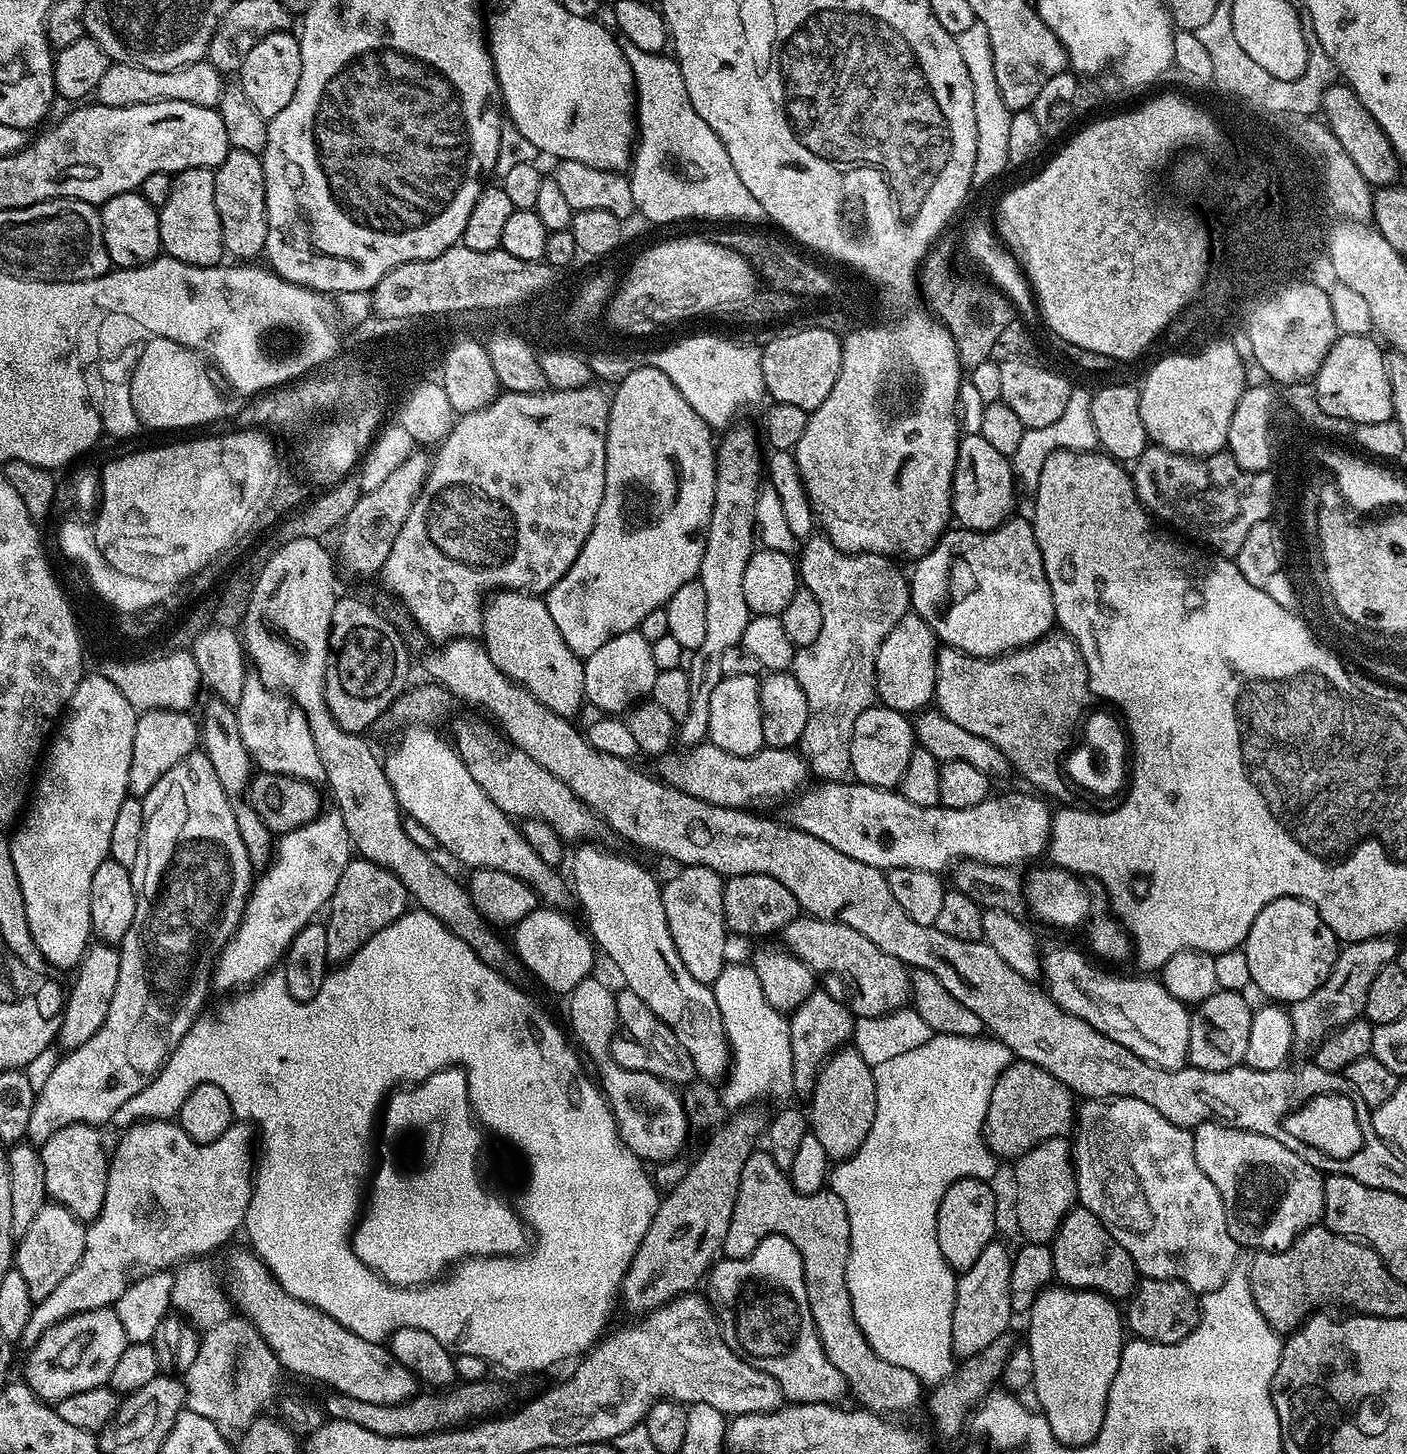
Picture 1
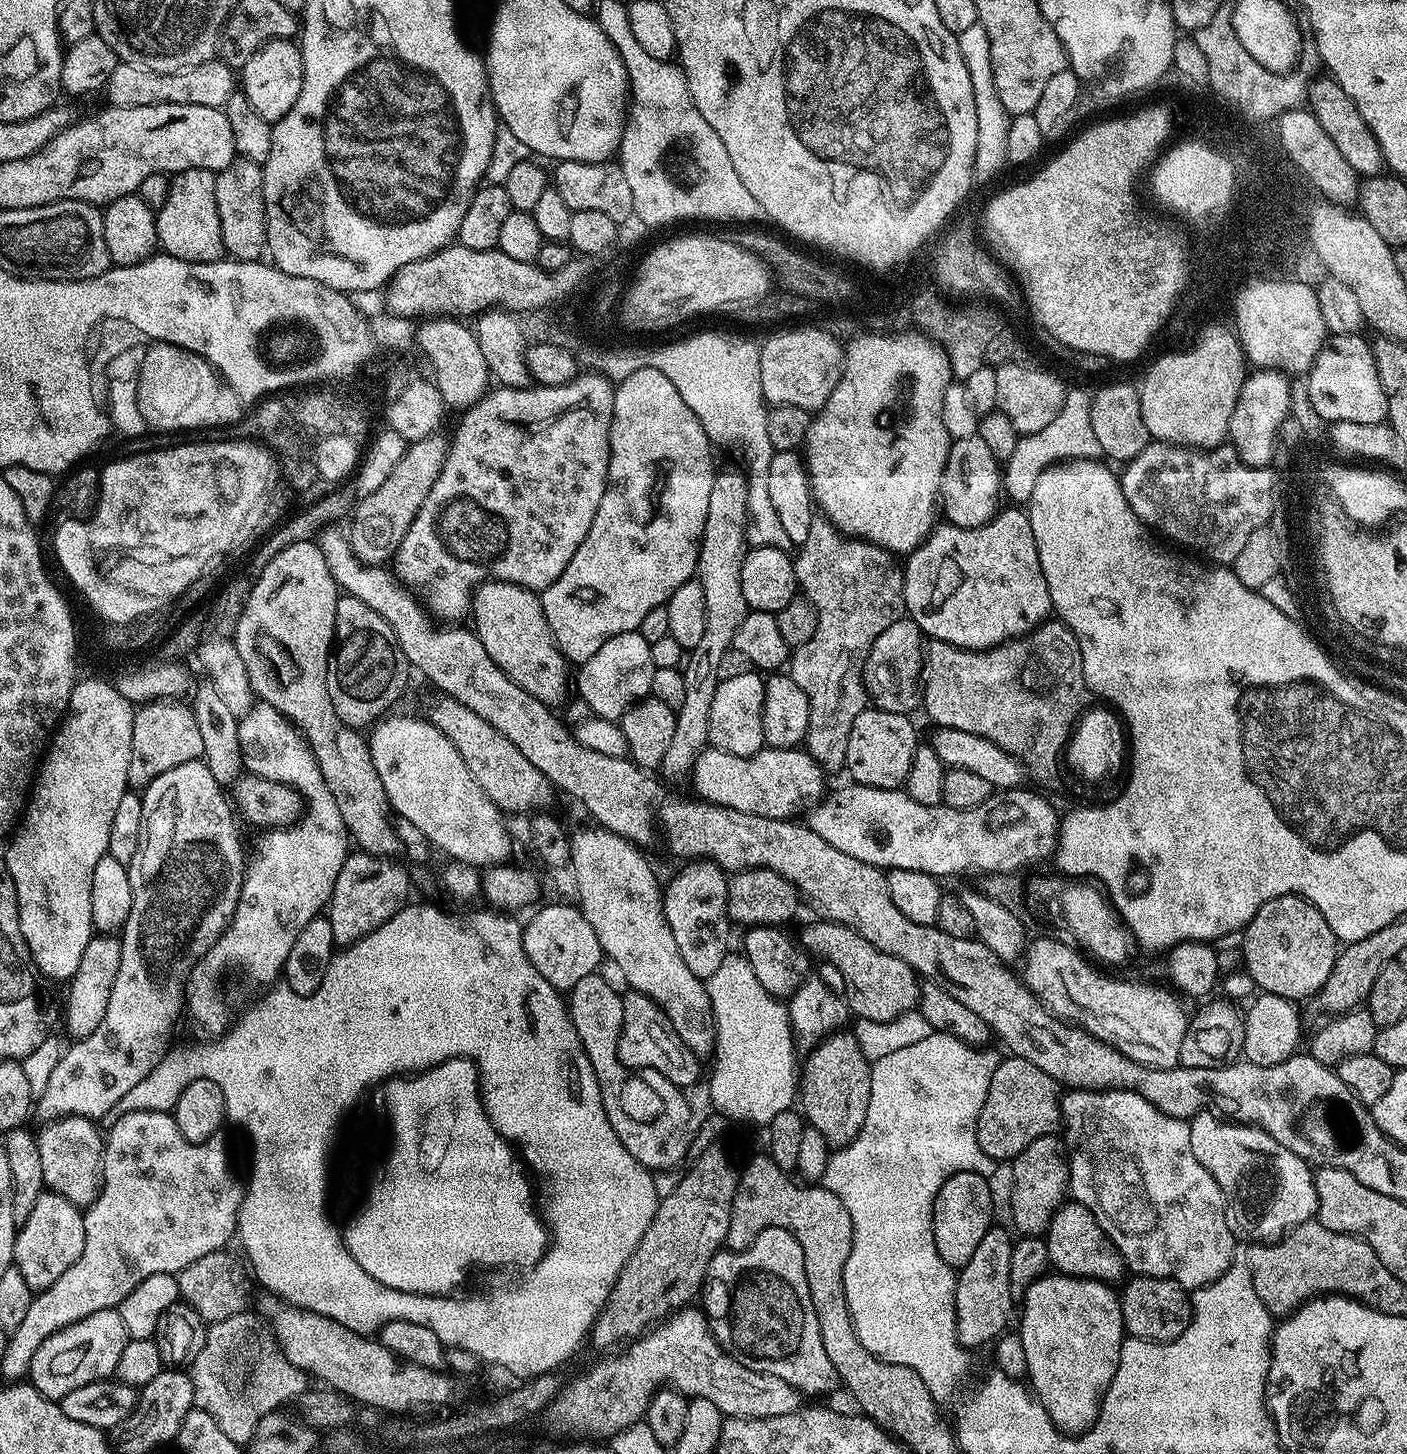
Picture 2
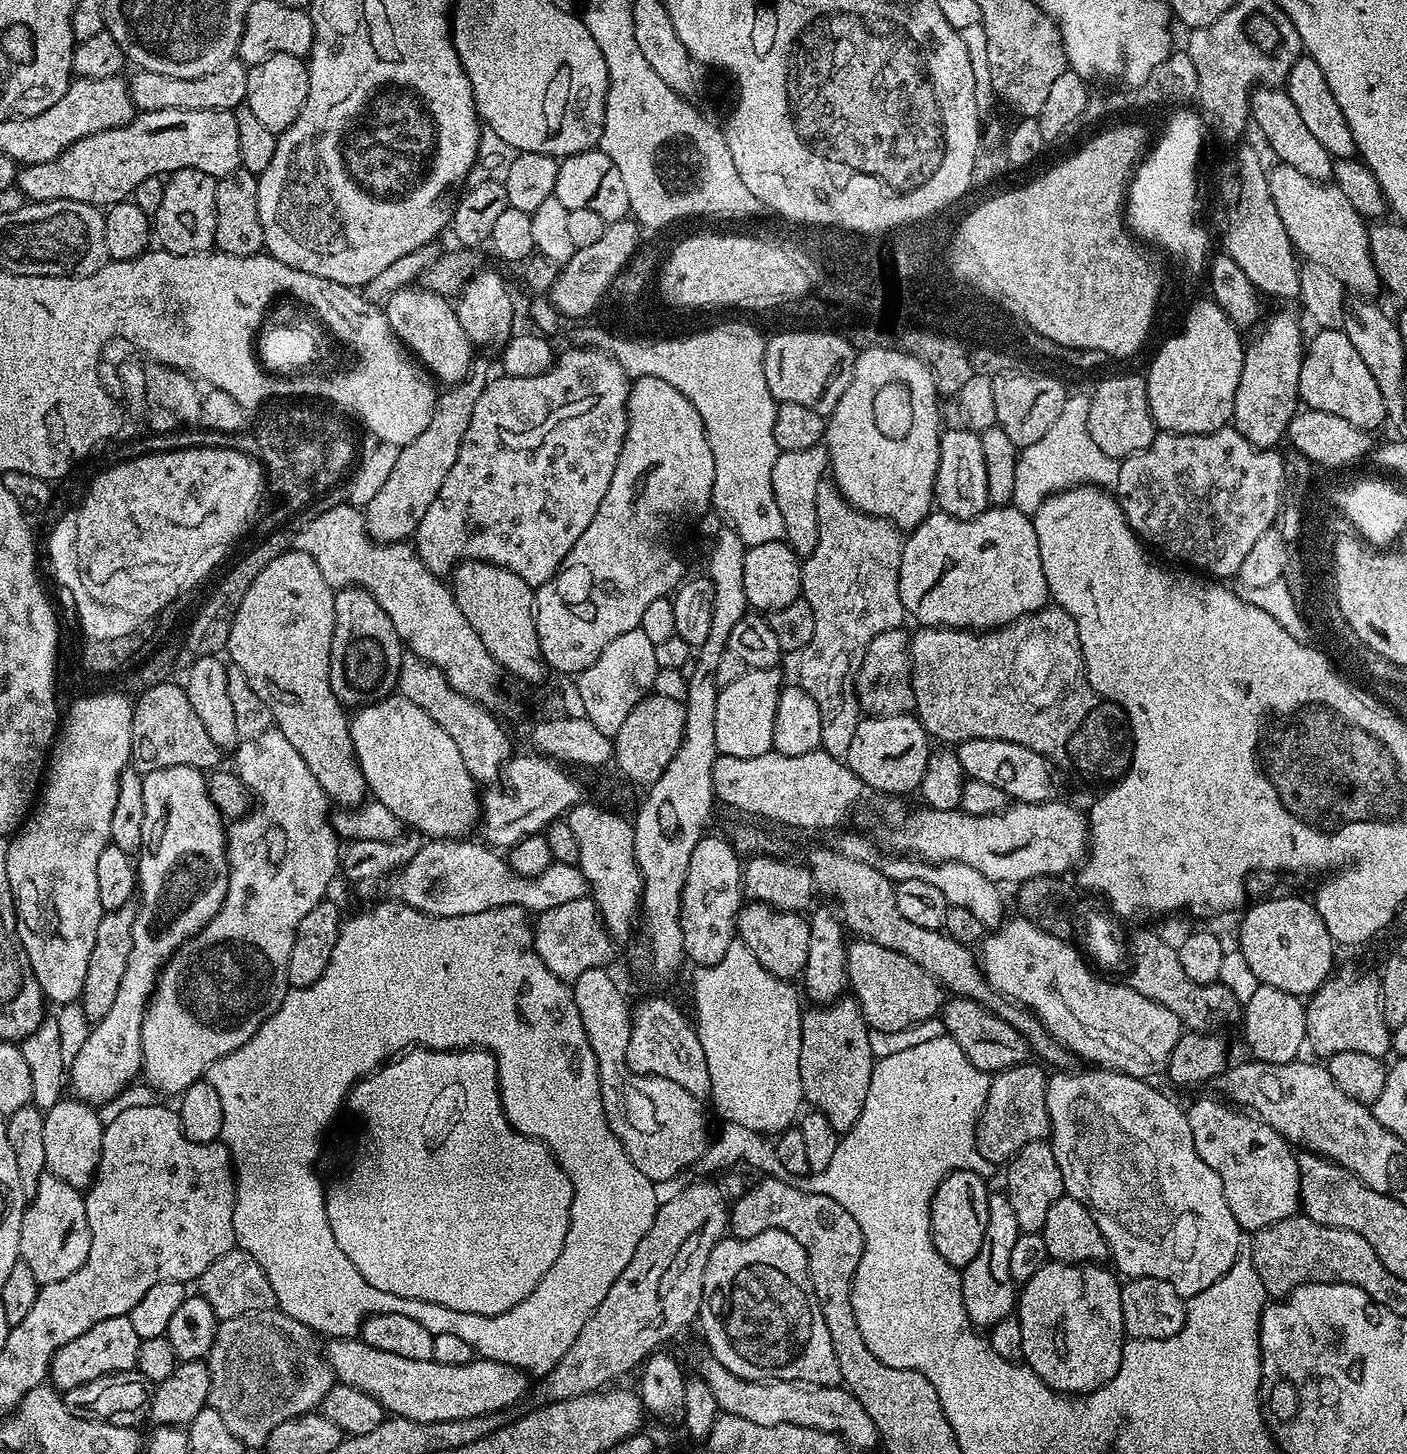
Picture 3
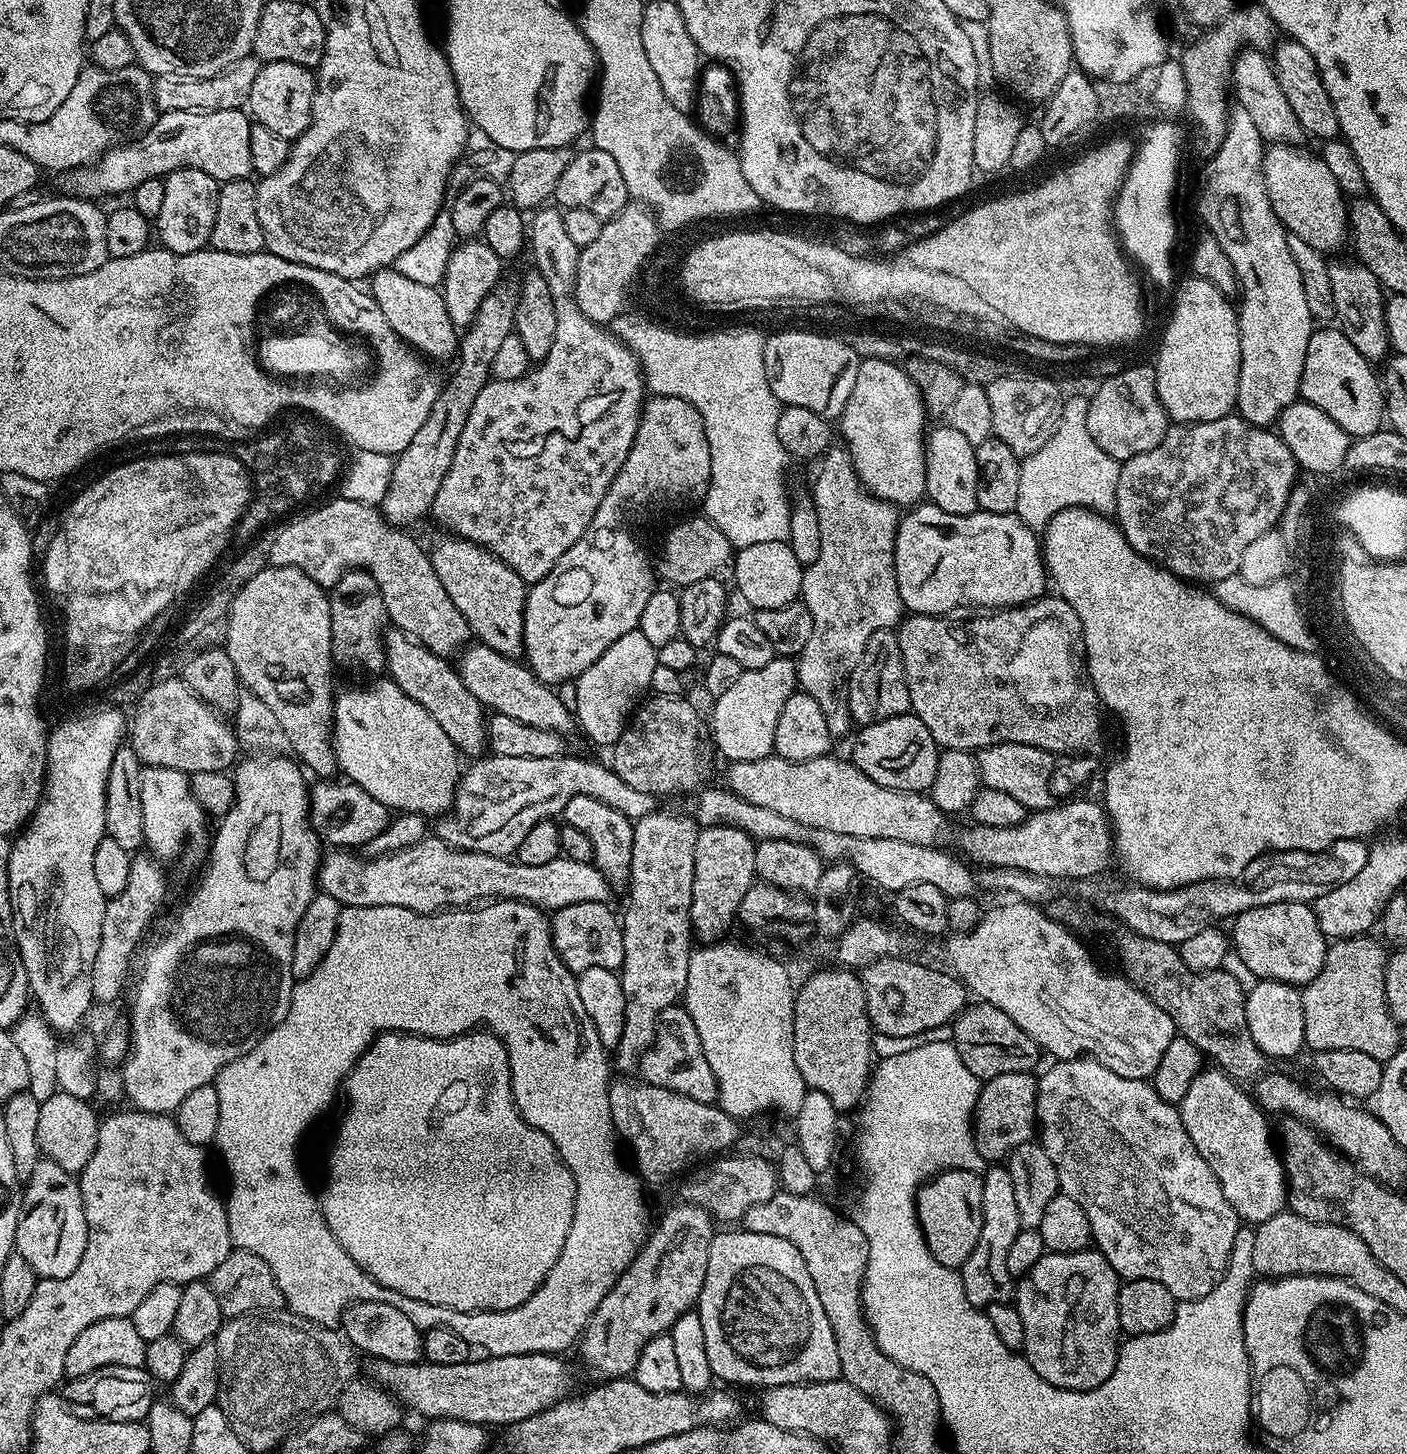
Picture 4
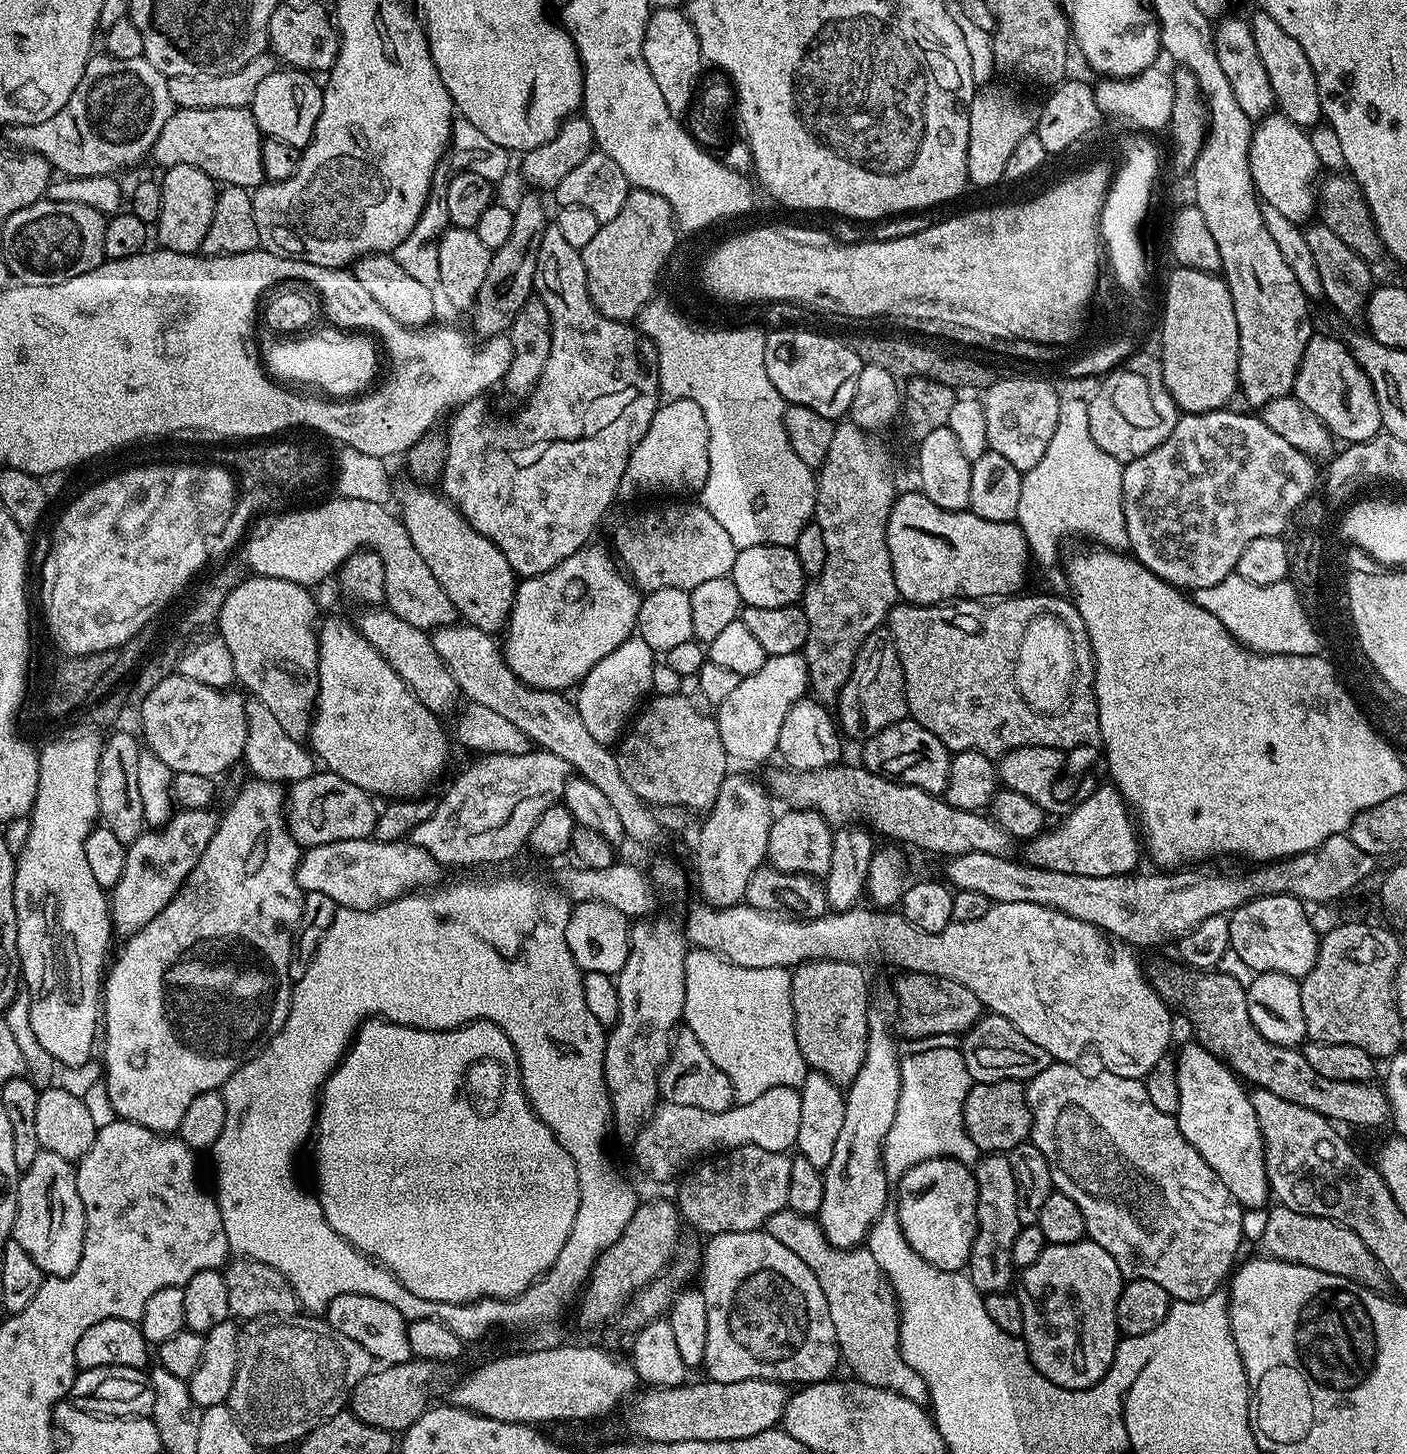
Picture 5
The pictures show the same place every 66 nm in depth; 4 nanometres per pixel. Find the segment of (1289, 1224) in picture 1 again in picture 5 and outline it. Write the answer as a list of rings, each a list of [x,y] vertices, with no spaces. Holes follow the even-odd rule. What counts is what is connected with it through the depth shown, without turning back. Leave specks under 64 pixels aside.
[[[1191,1042],[1180,1054],[1176,1056],[1176,1073],[1178,1074],[1178,1110],[1175,1118],[1186,1142],[1202,1154],[1206,1166],[1218,1174],[1222,1186],[1230,1190],[1233,1198],[1245,1210],[1260,1208],[1270,1200],[1270,1187],[1268,1185],[1268,1171],[1264,1161],[1264,1143],[1262,1130],[1258,1126],[1258,1116],[1254,1114],[1254,1106],[1249,1089],[1242,1080],[1223,1060],[1217,1058],[1210,1050],[1206,1050],[1199,1042]]]

